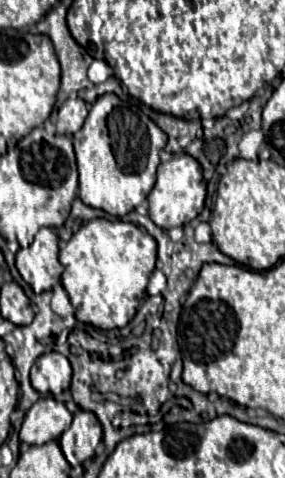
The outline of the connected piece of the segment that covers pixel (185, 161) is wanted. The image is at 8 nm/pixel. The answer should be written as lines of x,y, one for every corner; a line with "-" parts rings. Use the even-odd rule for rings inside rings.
180,154
158,166
154,188
148,194
148,204
150,204
148,214
154,220
154,224
162,230
184,226
202,212
204,198
206,198
206,184
202,178
200,164
192,156

